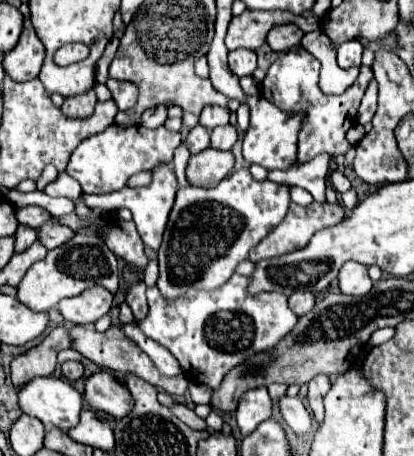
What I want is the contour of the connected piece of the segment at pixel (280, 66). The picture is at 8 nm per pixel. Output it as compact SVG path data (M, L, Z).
M295 46L271 64L271 68L267 70L265 80L261 82L261 94L285 112L299 112L299 110L307 112L307 118L303 120L303 128L299 132L299 162L307 162L321 152L329 152L333 156L339 156L339 154L347 152L347 148L351 146L345 140L345 132L351 126L351 122L347 124L349 108L355 106L359 96L365 94L371 80L373 80L373 70L369 66L361 66L359 78L351 88L347 88L339 96L327 96L319 90L317 60L309 52L305 52L303 48Z

